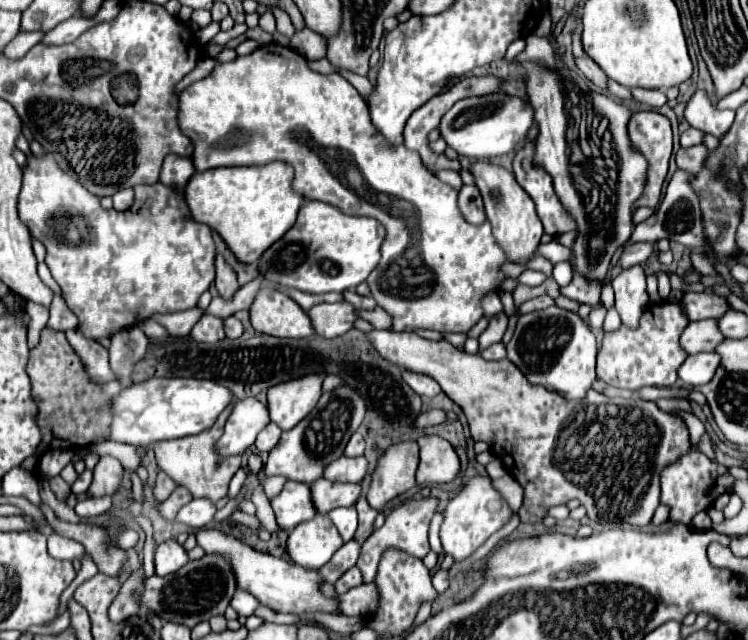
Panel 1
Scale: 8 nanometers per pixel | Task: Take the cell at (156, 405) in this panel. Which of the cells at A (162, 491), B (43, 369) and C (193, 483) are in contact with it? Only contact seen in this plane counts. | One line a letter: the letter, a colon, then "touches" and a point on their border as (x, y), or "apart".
A: apart
B: touches (111, 410)
C: touches (193, 434)

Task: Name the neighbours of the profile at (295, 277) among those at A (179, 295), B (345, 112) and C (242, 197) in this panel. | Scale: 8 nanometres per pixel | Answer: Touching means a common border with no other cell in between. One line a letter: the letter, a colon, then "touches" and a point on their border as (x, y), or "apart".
A: apart
B: touches (358, 215)
C: touches (284, 233)

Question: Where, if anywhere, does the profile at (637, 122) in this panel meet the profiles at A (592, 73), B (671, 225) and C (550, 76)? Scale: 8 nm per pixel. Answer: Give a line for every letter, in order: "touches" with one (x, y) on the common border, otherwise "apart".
A: apart
B: touches (661, 197)
C: touches (642, 154)

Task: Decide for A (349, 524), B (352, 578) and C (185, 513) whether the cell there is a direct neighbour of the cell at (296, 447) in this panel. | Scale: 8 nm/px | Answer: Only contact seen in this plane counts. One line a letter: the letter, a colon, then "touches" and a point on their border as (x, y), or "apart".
A: apart
B: apart
C: apart

